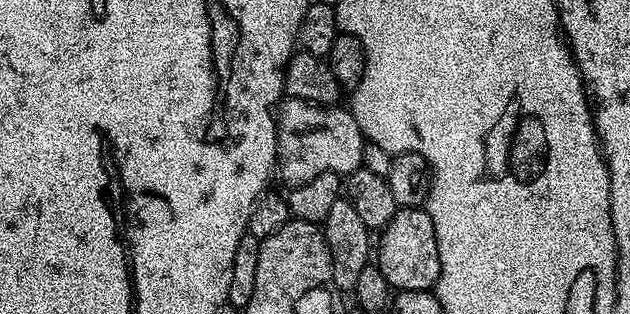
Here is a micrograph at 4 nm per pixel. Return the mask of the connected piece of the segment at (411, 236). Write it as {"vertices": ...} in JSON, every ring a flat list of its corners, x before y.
{"vertices":[[397,208,390,223,384,226,379,237,378,264,382,275,386,275,388,284,393,290,428,291,435,286,440,274,438,239,434,235,434,219,430,219,427,208]]}

